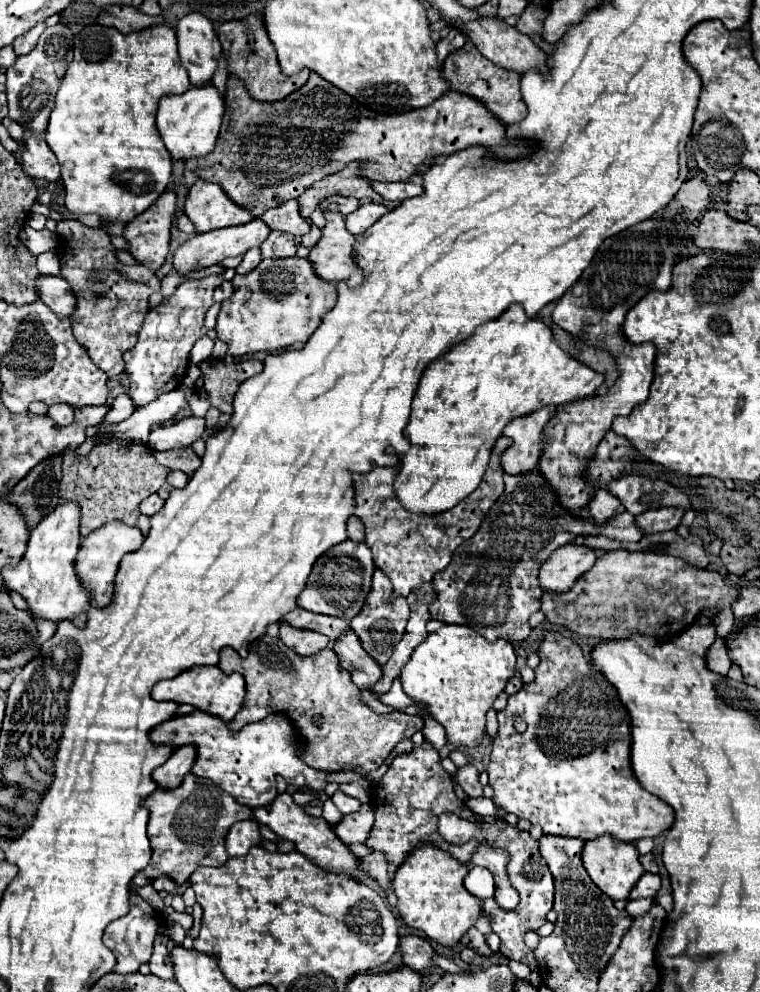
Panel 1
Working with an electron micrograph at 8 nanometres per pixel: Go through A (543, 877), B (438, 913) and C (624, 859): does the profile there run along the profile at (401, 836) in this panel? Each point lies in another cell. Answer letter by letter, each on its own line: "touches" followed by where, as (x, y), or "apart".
A: touches (460, 817)
B: touches (435, 847)
C: apart

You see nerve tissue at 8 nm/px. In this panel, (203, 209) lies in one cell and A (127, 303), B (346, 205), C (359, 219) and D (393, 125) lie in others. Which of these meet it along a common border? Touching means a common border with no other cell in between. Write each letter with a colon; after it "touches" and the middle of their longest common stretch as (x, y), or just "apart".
A: apart
B: apart
C: apart
D: touches (225, 195)

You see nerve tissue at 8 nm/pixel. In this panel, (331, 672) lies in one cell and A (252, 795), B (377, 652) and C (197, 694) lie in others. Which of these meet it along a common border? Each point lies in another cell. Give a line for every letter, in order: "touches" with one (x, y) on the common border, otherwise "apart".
A: touches (294, 732)
B: apart
C: touches (245, 687)

